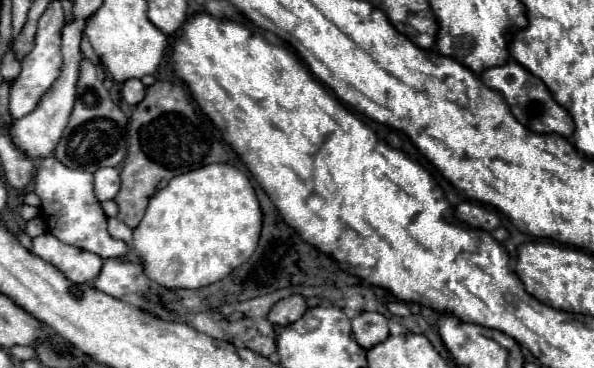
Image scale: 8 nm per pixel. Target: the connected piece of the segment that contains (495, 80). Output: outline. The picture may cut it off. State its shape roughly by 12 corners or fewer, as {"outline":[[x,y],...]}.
{"outline":[[519,62],[481,74],[537,134],[571,138],[571,114]]}

